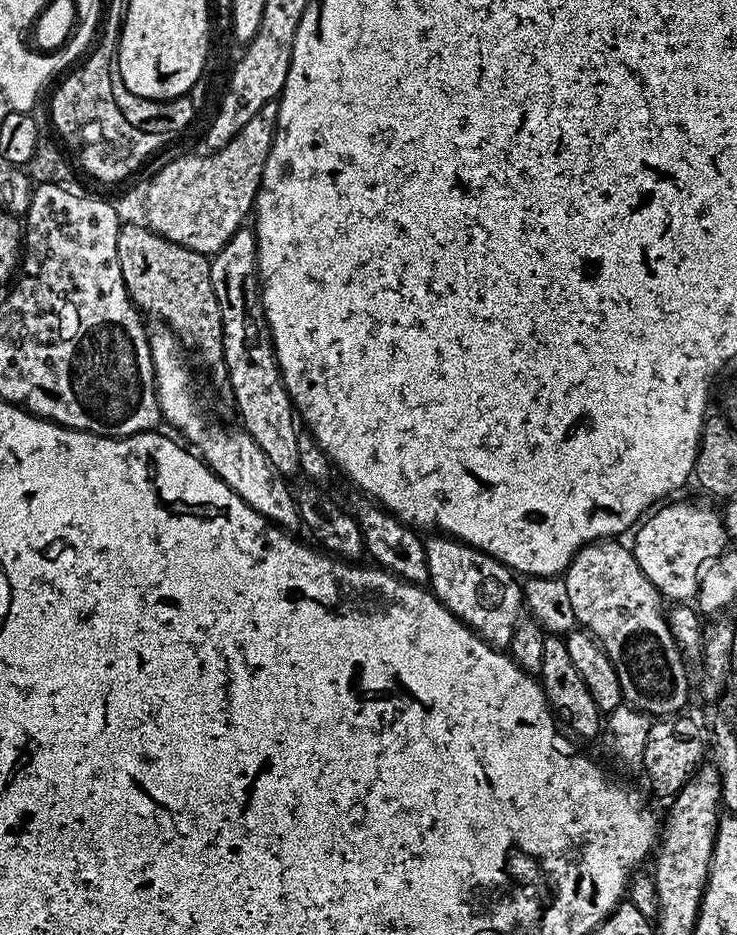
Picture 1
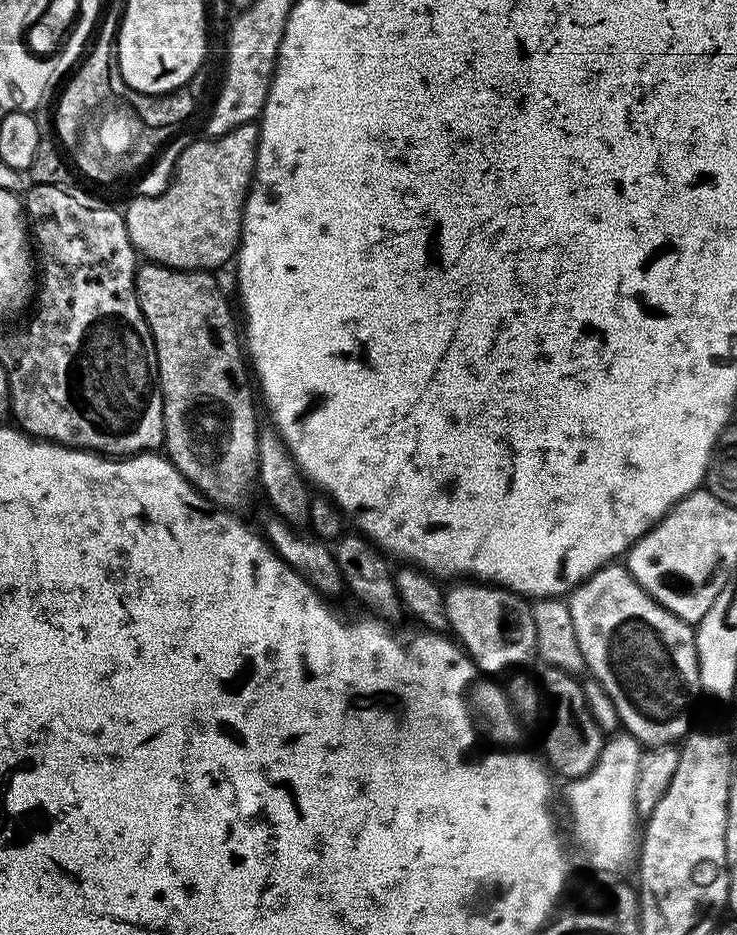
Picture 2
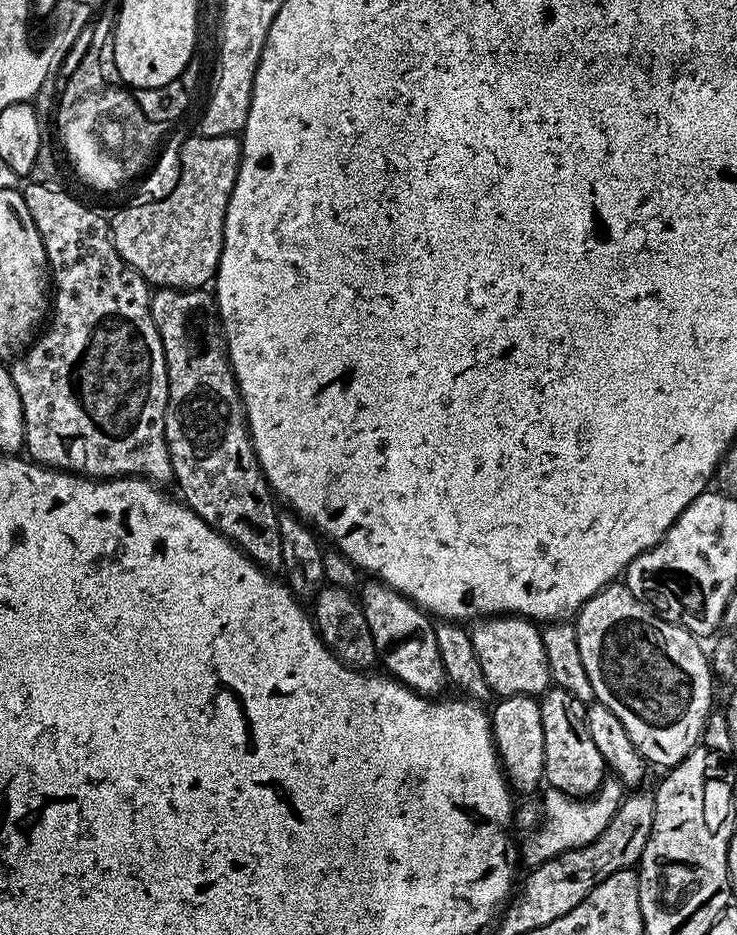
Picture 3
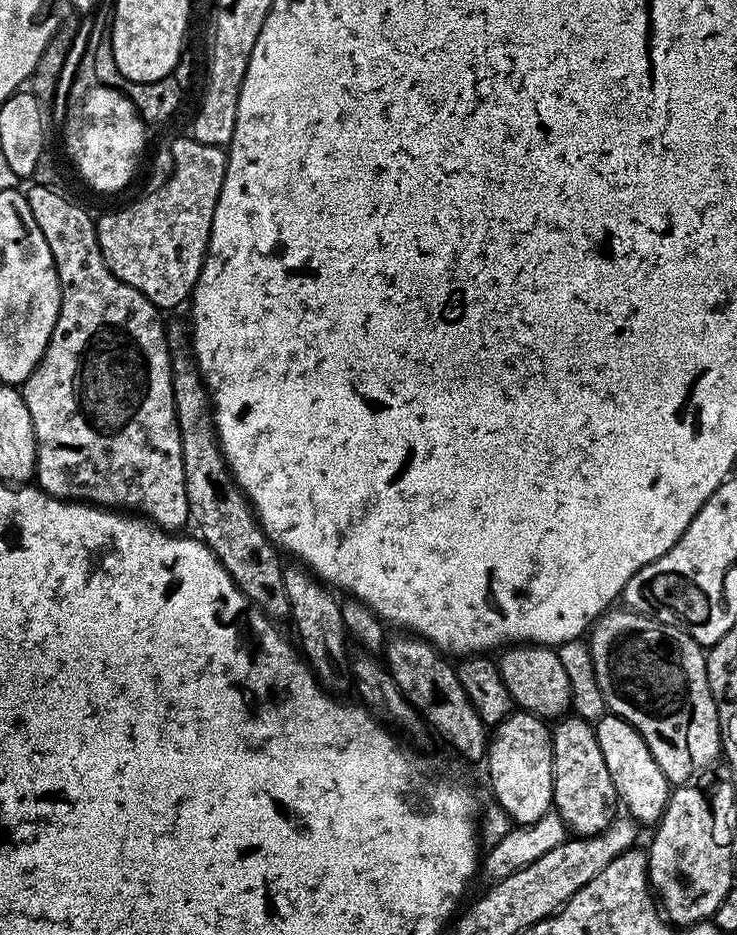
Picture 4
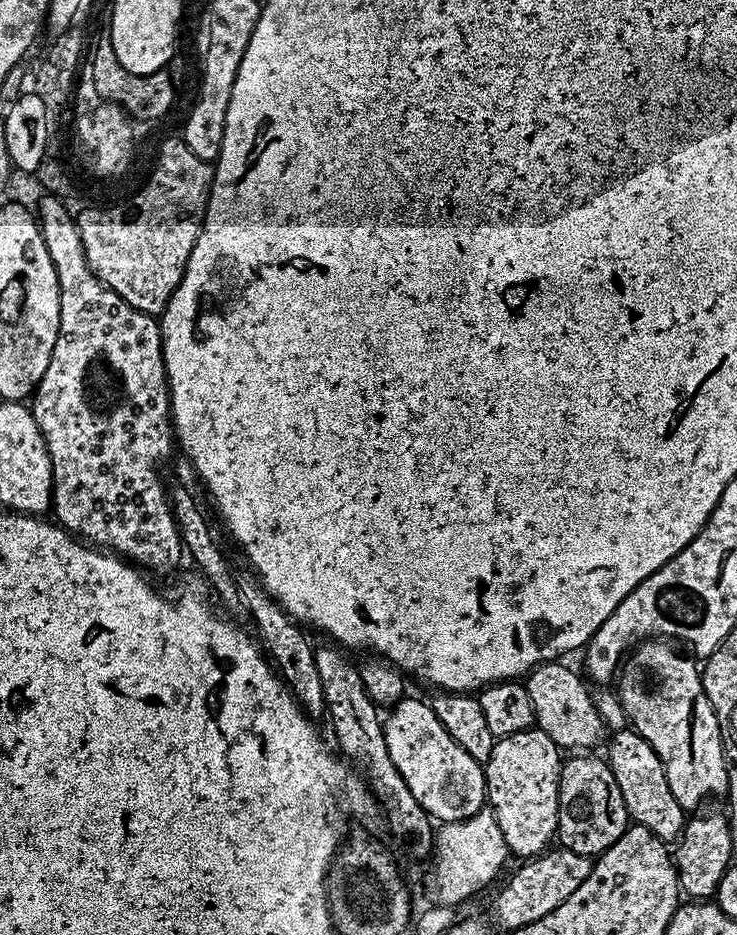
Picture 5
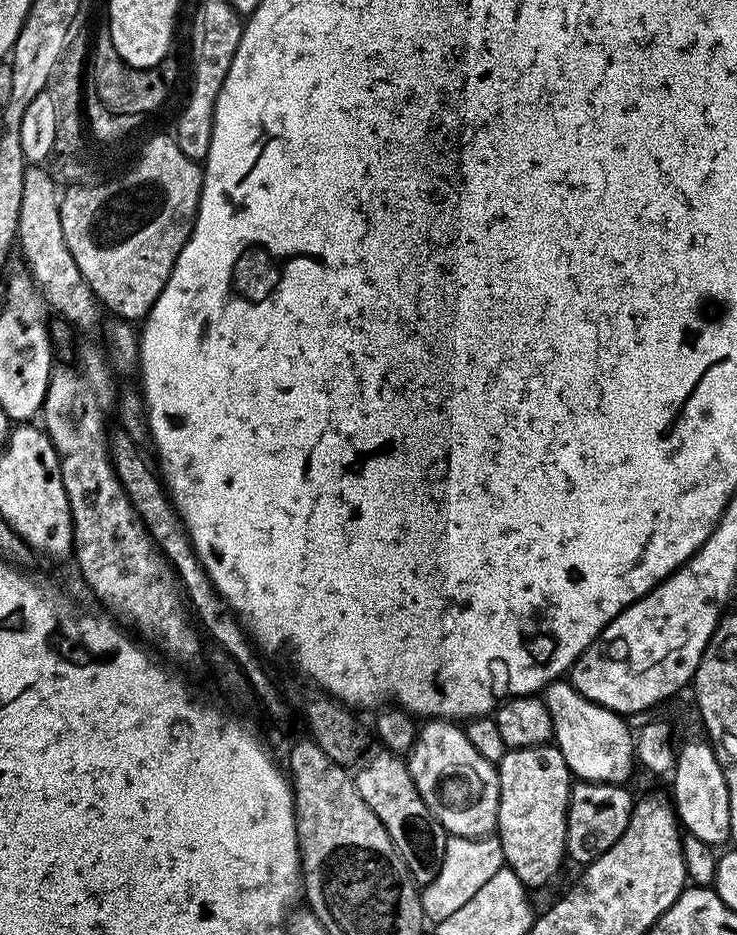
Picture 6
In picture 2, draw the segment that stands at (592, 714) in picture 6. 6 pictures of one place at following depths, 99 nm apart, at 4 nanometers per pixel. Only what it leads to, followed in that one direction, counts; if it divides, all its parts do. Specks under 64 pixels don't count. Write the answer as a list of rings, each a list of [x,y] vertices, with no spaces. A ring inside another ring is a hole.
[[[456,582],[452,589],[444,592],[444,605],[448,615],[448,628],[461,648],[471,656],[479,671],[485,674],[520,670],[528,659],[537,655],[534,614],[532,605],[519,592],[501,588],[491,582]]]

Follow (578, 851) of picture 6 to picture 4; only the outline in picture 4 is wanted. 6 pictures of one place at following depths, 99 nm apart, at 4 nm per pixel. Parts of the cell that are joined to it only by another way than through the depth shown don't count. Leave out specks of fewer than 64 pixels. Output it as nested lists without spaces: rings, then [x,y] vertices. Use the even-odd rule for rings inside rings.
[[[575,714],[565,715],[555,721],[552,732],[552,802],[567,831],[573,837],[598,835],[617,819],[618,799],[613,779],[602,758],[602,749],[595,730]]]

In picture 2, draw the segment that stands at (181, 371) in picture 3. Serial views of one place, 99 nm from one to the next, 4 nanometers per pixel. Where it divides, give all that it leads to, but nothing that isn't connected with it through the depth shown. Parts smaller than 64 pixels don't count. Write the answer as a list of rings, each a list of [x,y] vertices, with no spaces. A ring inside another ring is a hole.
[[[144,262],[139,265],[136,269],[136,297],[138,298],[138,306],[142,310],[142,314],[146,318],[146,326],[150,330],[150,334],[154,338],[154,350],[156,351],[156,357],[158,358],[158,374],[160,375],[160,389],[162,390],[162,402],[164,403],[164,442],[162,445],[163,451],[166,453],[167,458],[171,463],[175,466],[177,470],[181,474],[187,478],[188,481],[192,485],[195,486],[196,489],[202,493],[202,495],[207,498],[207,500],[212,501],[213,504],[221,507],[226,508],[229,510],[236,510],[239,509],[239,504],[244,504],[248,500],[248,491],[251,490],[252,484],[253,488],[254,485],[257,483],[258,480],[258,473],[256,470],[256,463],[258,462],[258,436],[260,435],[261,425],[259,423],[256,424],[256,404],[258,408],[258,400],[257,397],[254,395],[254,388],[248,385],[248,376],[250,380],[250,368],[249,365],[246,363],[246,352],[245,349],[242,347],[242,340],[241,337],[238,335],[238,320],[232,317],[232,308],[228,305],[228,296],[226,293],[220,289],[220,284],[218,281],[215,280],[213,273],[208,270],[201,270],[199,272],[191,272],[190,270],[182,270],[181,268],[171,268],[170,266],[166,266],[165,264],[153,264],[151,262]]]

